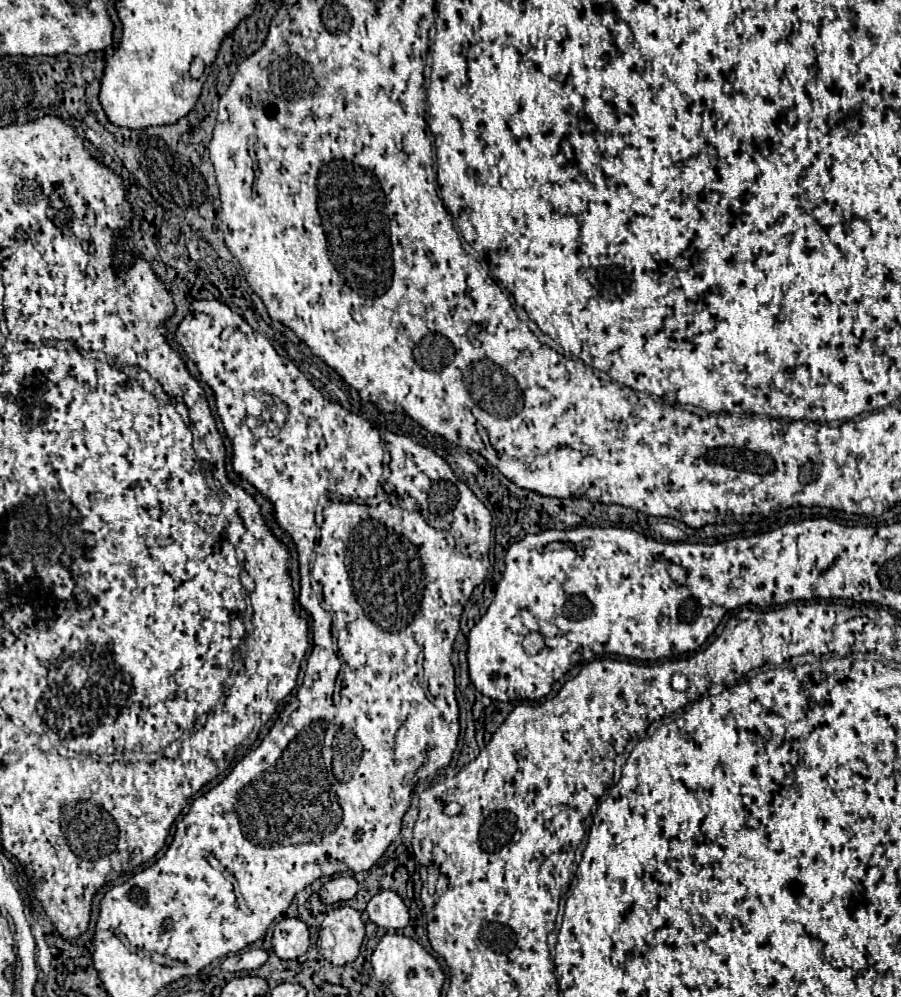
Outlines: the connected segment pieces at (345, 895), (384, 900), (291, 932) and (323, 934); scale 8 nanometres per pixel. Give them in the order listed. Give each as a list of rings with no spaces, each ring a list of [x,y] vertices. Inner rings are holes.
[[[340,876],[328,880],[320,888],[320,900],[322,904],[336,904],[336,902],[346,902],[354,898],[358,892],[358,882],[352,876]]]
[[[392,890],[372,896],[372,900],[366,906],[366,912],[370,920],[384,930],[402,930],[410,920],[406,904]]]
[[[282,918],[272,934],[272,950],[280,960],[294,960],[308,950],[308,926],[300,918]]]
[[[340,906],[330,910],[320,926],[318,952],[326,962],[344,966],[358,958],[362,940],[364,922],[360,920],[360,912],[350,906]]]

